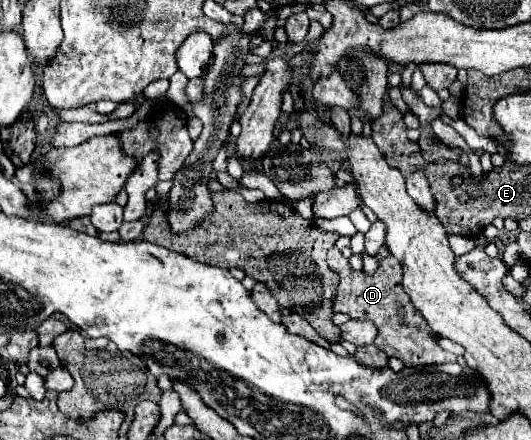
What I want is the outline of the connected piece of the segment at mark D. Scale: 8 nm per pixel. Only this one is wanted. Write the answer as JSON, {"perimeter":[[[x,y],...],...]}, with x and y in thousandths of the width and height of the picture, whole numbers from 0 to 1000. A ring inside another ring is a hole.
{"perimeter":[[[625,561],[618,570],[618,607],[625,616],[633,616],[633,625],[640,630],[637,643],[637,666],[633,680],[625,689],[629,707],[652,711],[663,725],[689,725],[701,730],[712,743],[712,761],[704,770],[708,789],[716,789],[727,807],[734,811],[750,811],[761,830],[802,830],[802,825],[836,825],[836,820],[855,820],[855,811],[847,811],[847,802],[840,802],[836,793],[825,789],[814,748],[806,743],[806,734],[798,734],[798,720],[776,698],[772,675],[761,666],[753,634],[757,634],[757,607],[750,598],[746,584],[727,584],[716,593],[716,607],[708,611],[704,625],[685,625],[674,616],[663,616],[655,602],[655,589],[644,584],[644,575]],[[746,698],[757,698],[765,707],[765,734],[757,739],[750,716],[746,716]]]}

